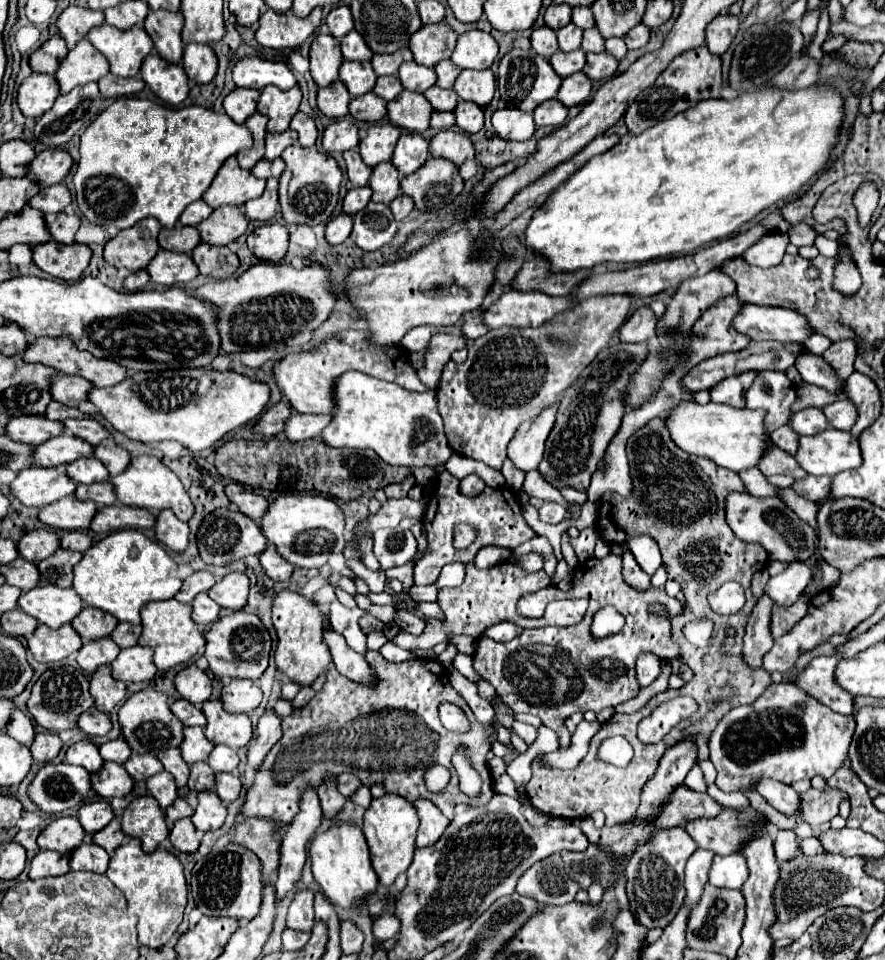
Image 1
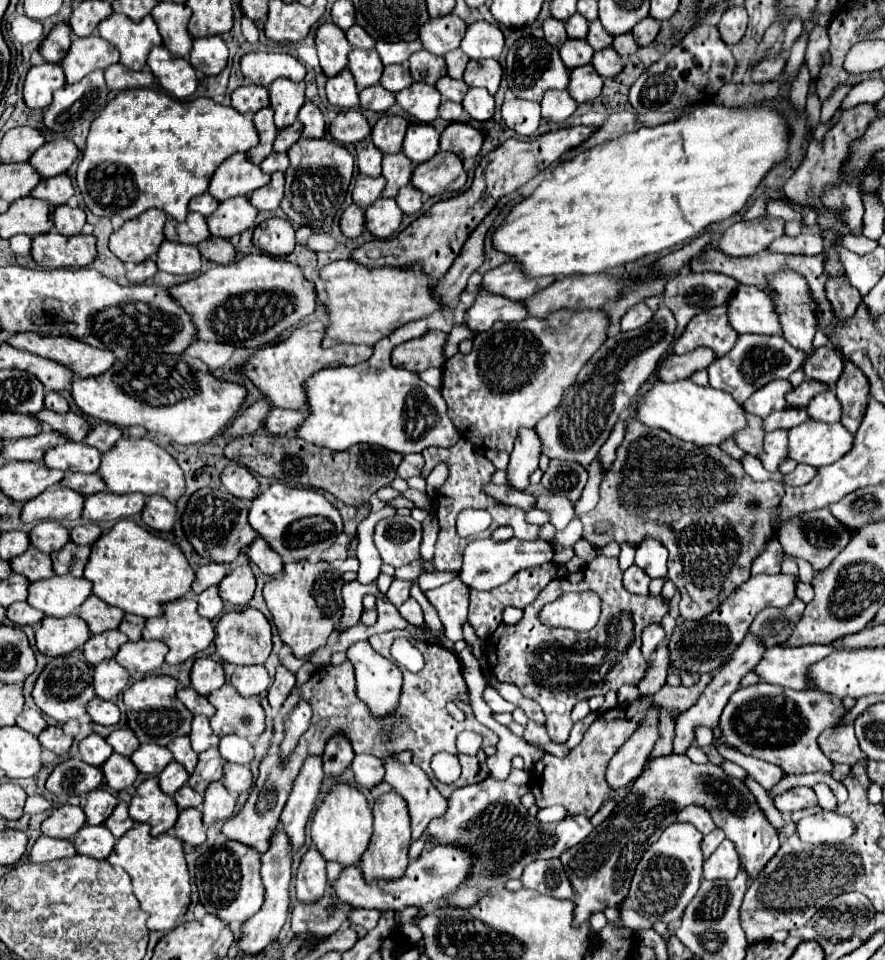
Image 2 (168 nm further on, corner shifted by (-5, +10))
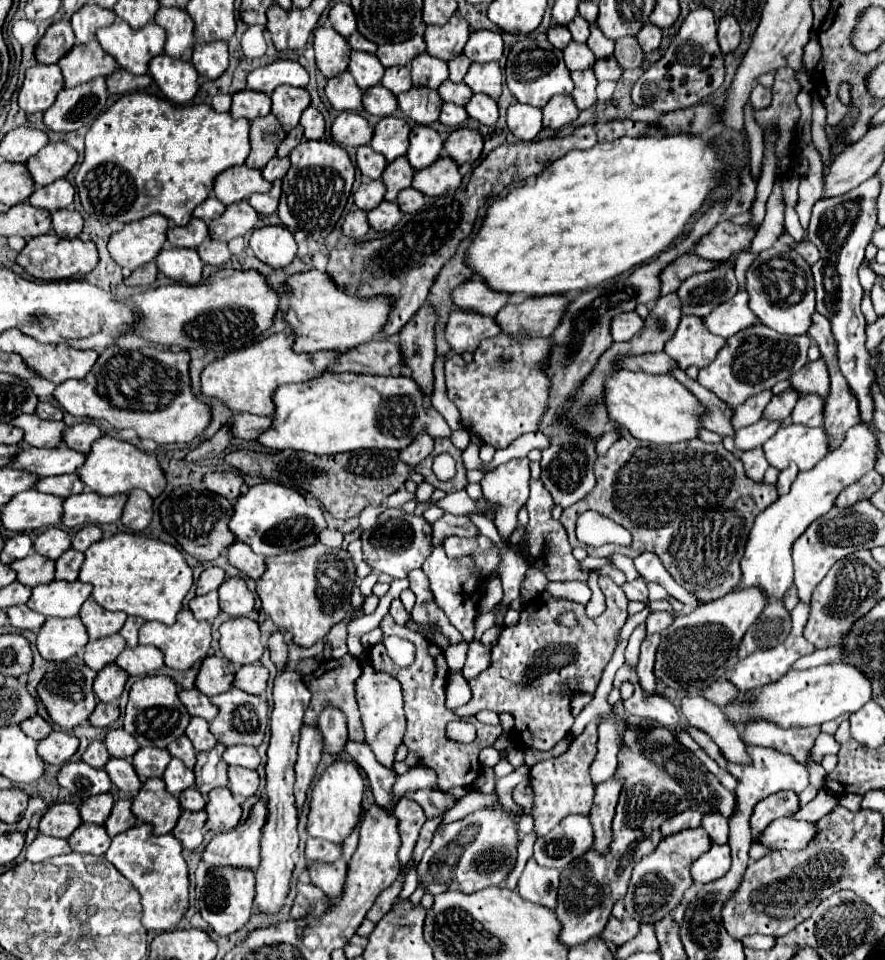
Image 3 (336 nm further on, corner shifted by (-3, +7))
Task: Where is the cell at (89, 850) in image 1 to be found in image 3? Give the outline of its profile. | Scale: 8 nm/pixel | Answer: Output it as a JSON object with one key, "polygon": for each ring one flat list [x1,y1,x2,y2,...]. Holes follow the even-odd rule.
{"polygon":[[82,823,68,839,72,851,76,853,90,853,90,855,104,855,110,847,110,837,102,825]]}

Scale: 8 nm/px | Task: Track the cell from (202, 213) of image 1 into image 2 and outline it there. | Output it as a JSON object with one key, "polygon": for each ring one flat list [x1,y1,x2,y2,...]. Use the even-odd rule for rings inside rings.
{"polygon":[[204,192,204,194,190,200,190,210,200,212,204,216,210,216,218,206,220,206,220,202,216,198,212,198,208,192]]}

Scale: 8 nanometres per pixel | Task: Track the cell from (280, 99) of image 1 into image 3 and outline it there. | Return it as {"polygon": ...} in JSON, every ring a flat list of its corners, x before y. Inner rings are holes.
{"polygon":[[280,85,272,93,272,113,280,121,280,125,286,129,294,129,300,121,300,113,310,105,310,95,304,87,290,87]]}

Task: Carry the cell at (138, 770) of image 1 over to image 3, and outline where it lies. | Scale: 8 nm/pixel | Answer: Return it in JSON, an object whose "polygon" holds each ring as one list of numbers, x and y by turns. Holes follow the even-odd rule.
{"polygon":[[144,747,138,749,132,757,132,765,138,773,140,779,150,779,150,777,162,777,166,765,170,763,170,753,166,749,154,749,154,747]]}

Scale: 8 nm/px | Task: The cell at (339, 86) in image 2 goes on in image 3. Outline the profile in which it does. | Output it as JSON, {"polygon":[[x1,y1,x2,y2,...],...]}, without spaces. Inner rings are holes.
{"polygon":[[344,71,342,75,328,79,326,97,328,97,328,101,330,101,330,105,334,109,338,109,338,111,354,111,360,105,362,91,358,89,354,77,348,71]]}

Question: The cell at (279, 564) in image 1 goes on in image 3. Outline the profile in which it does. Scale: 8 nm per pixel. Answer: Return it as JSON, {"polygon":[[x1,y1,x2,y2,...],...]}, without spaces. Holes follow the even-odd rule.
{"polygon":[[236,541,234,545,230,545,230,549,228,549,228,561,240,573,246,573,252,579,260,579,262,573,264,573,264,569,266,569,264,557,258,557,256,553,252,553,252,549,246,543,242,543,242,541]]}

